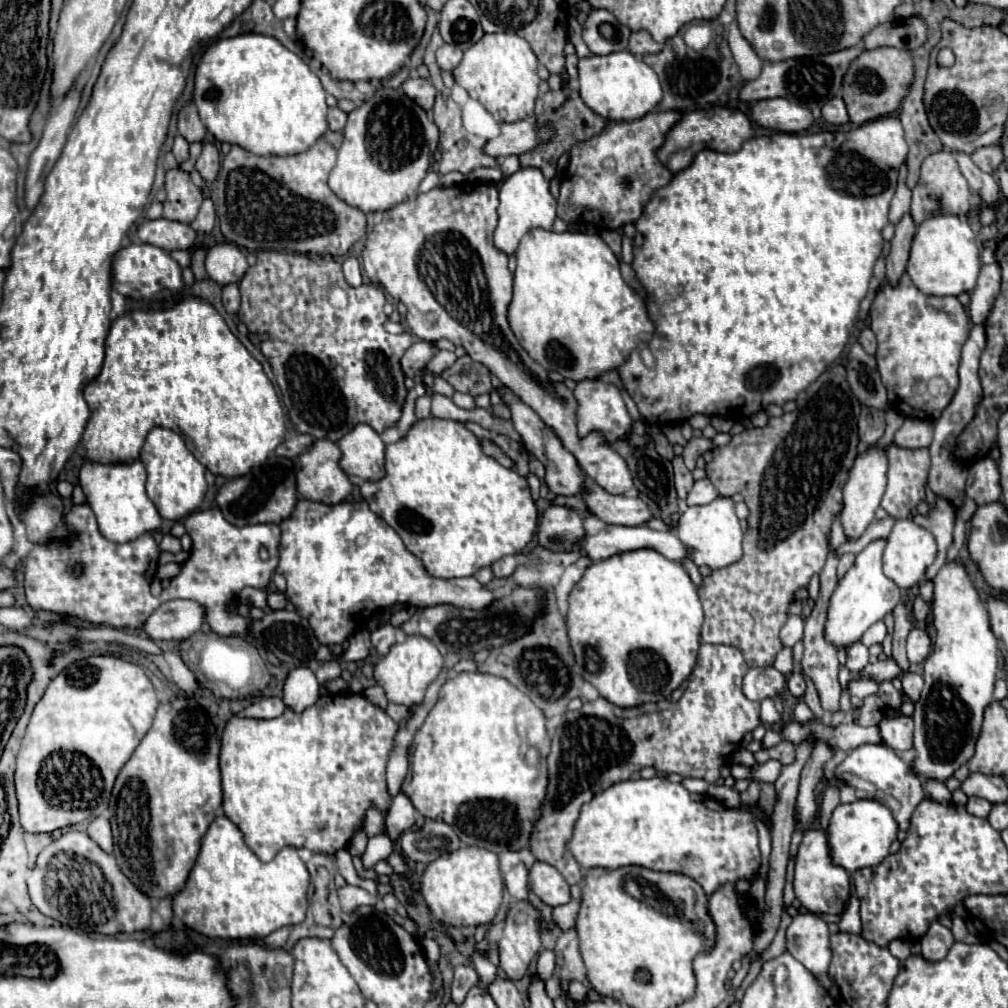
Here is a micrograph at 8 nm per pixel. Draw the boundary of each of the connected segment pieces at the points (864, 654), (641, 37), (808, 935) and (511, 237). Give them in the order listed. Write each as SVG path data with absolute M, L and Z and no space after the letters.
M859 641L857 645L853 645L853 649L849 649L845 667L847 667L851 673L855 673L855 671L861 671L867 663L869 663L869 647Z
M635 31L629 37L629 51L637 57L643 57L647 53L659 53L663 49L661 43L657 43L647 31Z
M807 913L793 917L787 929L787 951L799 963L803 963L805 969L811 971L825 989L831 985L831 979L827 975L831 961L829 929L819 915Z
M521 167L505 177L499 187L499 225L495 229L495 245L505 253L513 253L521 237L535 227L551 229L557 217L557 199L549 191L549 181L537 167Z

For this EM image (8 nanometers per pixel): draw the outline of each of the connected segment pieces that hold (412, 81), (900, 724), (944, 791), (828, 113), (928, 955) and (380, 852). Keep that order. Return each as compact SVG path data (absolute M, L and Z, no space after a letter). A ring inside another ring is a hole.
M409 77L403 83L403 91L413 97L413 101L417 101L417 105L421 105L423 109L431 109L433 101L435 101L435 87L431 83L431 79L423 79L423 77Z
M883 717L883 721L879 723L881 729L881 737L883 743L891 749L911 749L913 747L913 719L911 717L899 717L899 719L891 719L891 717Z
M925 779L925 791L927 791L927 797L931 797L933 801L939 801L943 805L947 805L951 801L951 791L935 779Z
M835 97L833 101L827 101L827 103L823 105L823 109L821 109L821 115L823 115L823 119L825 119L827 123L831 123L831 125L843 125L843 123L849 121L845 103L843 103L843 99L839 99L839 97Z
M933 921L927 933L921 937L921 949L923 949L921 955L927 961L941 961L941 957L945 957L945 953L951 949L953 943L955 943L955 937L951 929L941 925L939 921Z
M383 829L381 833L377 833L375 837L369 839L367 849L365 849L363 857L361 857L363 867L365 867L365 869L373 869L373 865L375 865L379 859L389 857L391 851L393 851L393 841L391 841L387 829Z

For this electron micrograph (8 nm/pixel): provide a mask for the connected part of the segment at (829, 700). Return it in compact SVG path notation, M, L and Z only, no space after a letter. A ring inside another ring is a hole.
M829 553L825 569L821 571L821 591L819 597L815 601L815 607L811 611L811 617L805 621L805 637L803 637L803 673L815 683L817 691L819 691L819 699L821 699L821 707L827 711L839 711L839 697L843 693L841 683L839 683L839 661L837 661L837 653L833 653L833 649L829 649L829 645L825 645L825 637L823 637L823 625L825 625L825 609L829 605L829 597L837 585L837 555Z

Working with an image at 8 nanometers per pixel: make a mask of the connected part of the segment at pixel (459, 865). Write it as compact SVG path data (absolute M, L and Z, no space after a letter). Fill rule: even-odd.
M461 847L431 861L421 875L419 887L431 913L451 927L477 927L491 923L503 897L503 877L497 855L481 847Z

